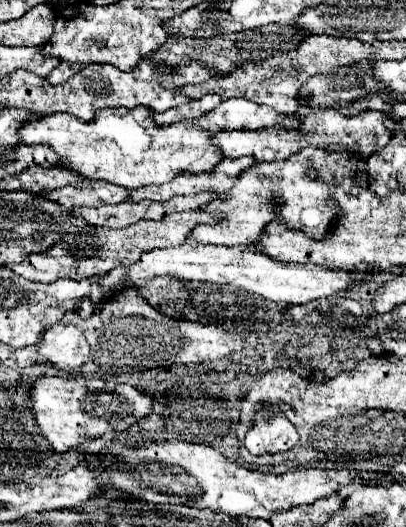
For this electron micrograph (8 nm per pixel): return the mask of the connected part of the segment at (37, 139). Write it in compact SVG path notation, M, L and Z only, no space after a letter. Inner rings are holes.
M226 99L214 111L198 119L178 121L174 125L154 125L152 113L142 107L134 109L102 109L90 123L80 121L70 113L22 123L18 137L24 145L48 145L58 155L58 167L78 173L82 179L104 179L126 189L160 185L170 181L180 171L200 173L210 171L222 161L220 151L210 143L210 135L222 129L260 129L270 125L296 127L292 117L280 115L266 105L248 99Z

